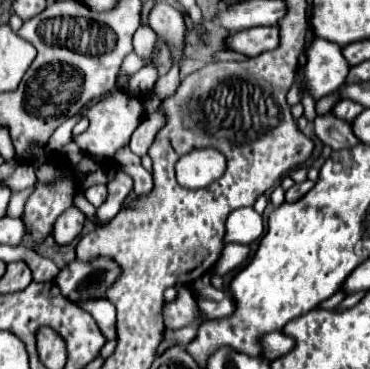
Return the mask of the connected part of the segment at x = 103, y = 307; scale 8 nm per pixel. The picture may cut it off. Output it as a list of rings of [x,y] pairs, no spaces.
[[[87,298],[87,300],[79,300],[77,304],[95,318],[99,330],[103,330],[103,336],[107,340],[115,340],[115,306],[111,306],[109,300]]]

